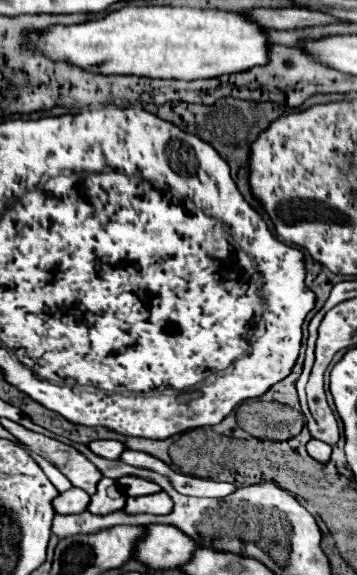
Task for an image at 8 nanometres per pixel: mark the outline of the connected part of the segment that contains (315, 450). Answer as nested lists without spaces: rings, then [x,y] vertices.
[[[310,440],[308,442],[308,454],[318,460],[318,462],[328,462],[330,460],[330,452],[332,452],[332,446],[322,442],[322,440]]]

